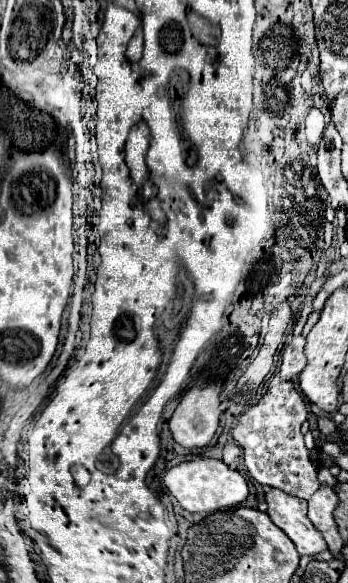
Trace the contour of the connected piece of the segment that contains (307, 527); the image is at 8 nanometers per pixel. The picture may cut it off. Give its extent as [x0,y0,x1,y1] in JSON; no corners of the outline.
[265,488,327,556]

